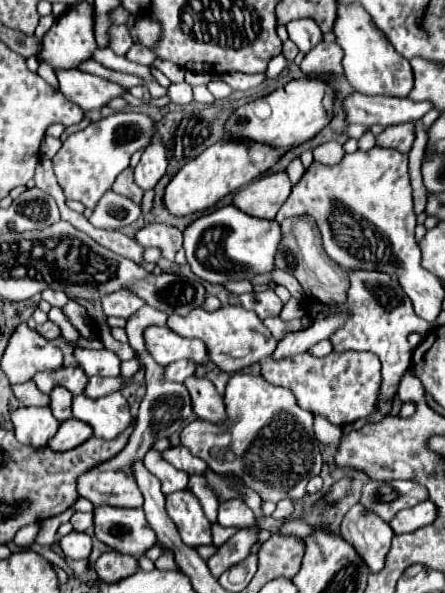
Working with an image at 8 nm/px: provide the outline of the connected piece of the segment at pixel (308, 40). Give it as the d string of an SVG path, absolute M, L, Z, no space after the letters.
M300 18L300 20L292 20L290 24L286 24L288 36L290 40L298 46L298 50L308 52L310 48L314 48L318 42L322 42L322 32L318 28L318 24L310 18Z

